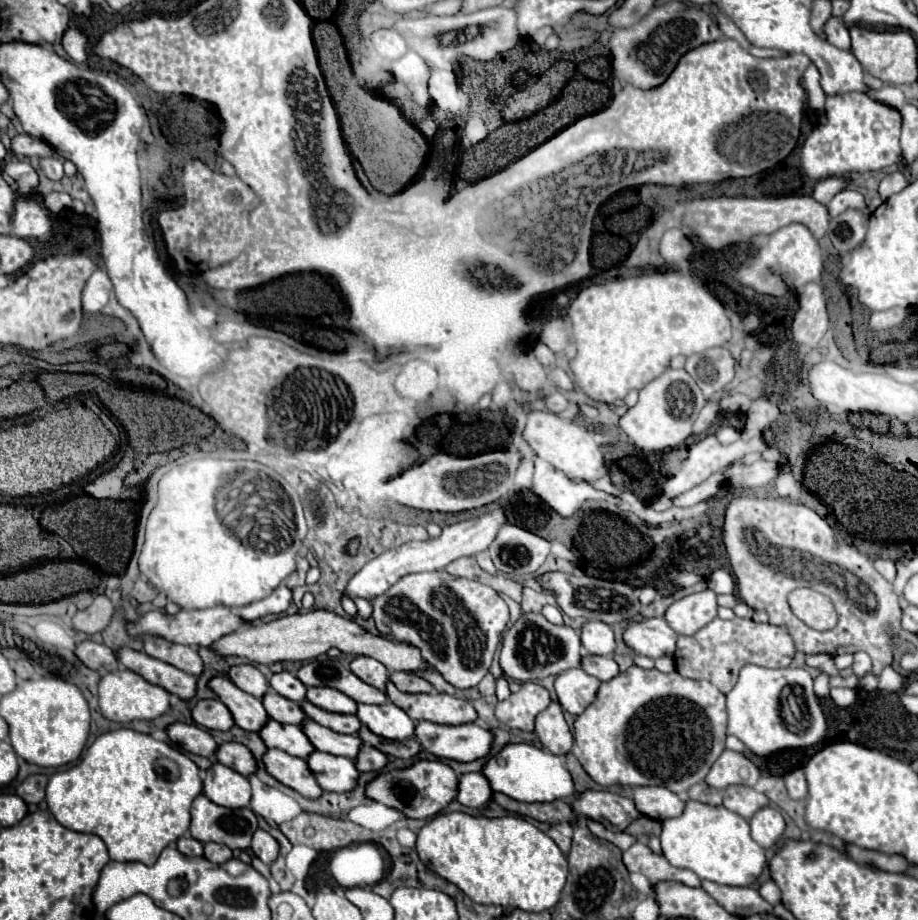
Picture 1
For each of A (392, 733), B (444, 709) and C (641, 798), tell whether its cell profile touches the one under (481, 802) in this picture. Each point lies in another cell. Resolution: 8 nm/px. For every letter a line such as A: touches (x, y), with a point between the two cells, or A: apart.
A: apart
B: apart
C: apart

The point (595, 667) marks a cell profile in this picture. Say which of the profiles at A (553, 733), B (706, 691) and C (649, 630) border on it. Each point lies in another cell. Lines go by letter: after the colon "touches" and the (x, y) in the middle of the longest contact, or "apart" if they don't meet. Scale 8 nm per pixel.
A: apart
B: touches (611, 679)
C: apart

